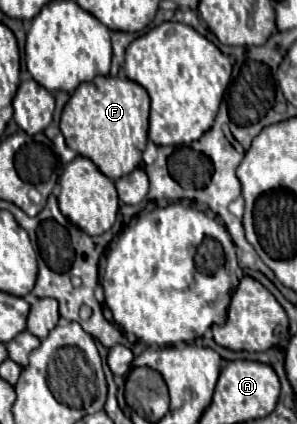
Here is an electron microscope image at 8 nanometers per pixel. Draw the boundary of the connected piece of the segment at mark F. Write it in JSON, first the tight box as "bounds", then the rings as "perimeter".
{"bounds":[61,76,149,180],"perimeter":[[[97,76],[93,82],[83,82],[69,98],[63,114],[61,114],[61,134],[71,150],[79,156],[89,158],[107,178],[117,180],[121,176],[131,174],[141,164],[141,154],[147,144],[147,128],[149,128],[149,94],[143,86],[131,80],[113,78],[113,76]]]}

